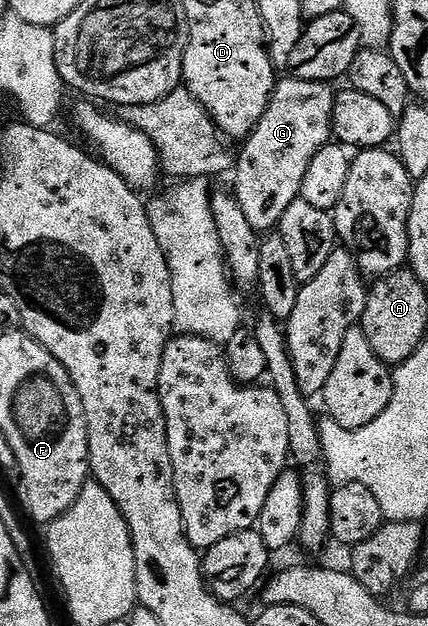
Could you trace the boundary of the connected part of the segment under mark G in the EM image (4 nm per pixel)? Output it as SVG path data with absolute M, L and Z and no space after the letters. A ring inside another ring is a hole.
M286 76L283 82L281 79L275 85L264 116L260 116L249 138L241 143L242 151L236 154L236 161L232 166L232 175L234 174L232 193L237 198L240 208L244 208L244 216L248 216L248 224L252 224L254 230L273 231L284 216L284 212L288 212L288 204L292 204L300 197L304 172L308 172L312 156L316 156L316 152L320 152L320 148L324 148L331 141L335 97L335 87L328 82L309 82Z

